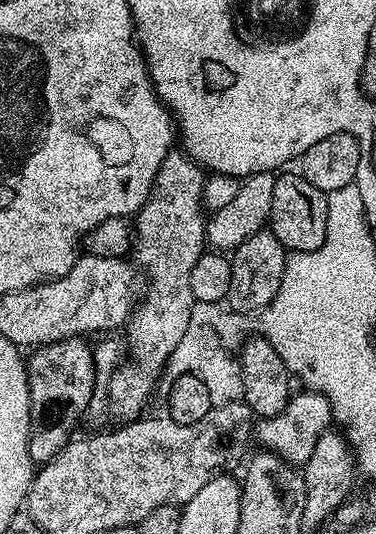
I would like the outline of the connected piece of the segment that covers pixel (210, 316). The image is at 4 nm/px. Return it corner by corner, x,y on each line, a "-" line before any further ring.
195,303
188,321
188,333
180,337
180,345
172,353
168,364
171,376
196,374
208,385
208,393
215,405
233,403
243,398
242,369
236,352
247,338
246,323
241,314
231,313
216,303

